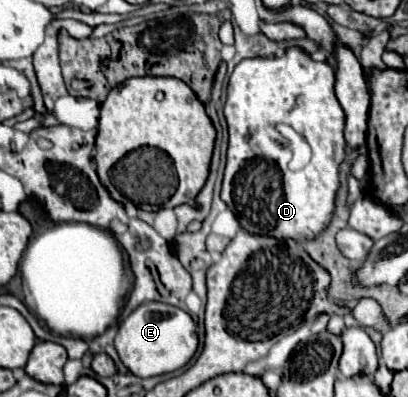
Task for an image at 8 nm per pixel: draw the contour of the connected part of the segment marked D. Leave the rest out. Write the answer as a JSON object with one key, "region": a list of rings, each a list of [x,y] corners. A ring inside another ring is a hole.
{"region":[[[297,46],[287,48],[281,56],[245,58],[235,66],[229,78],[225,104],[225,118],[229,124],[229,150],[221,198],[233,212],[237,212],[237,218],[245,230],[251,230],[253,234],[271,234],[275,238],[305,240],[319,234],[331,220],[335,208],[335,192],[339,188],[339,164],[345,158],[345,114],[333,86],[335,68],[329,62],[315,62]],[[279,122],[293,126],[311,144],[313,156],[309,164],[297,172],[287,168],[289,152],[279,150],[279,146],[273,142],[273,138],[277,136],[275,124]]]}

